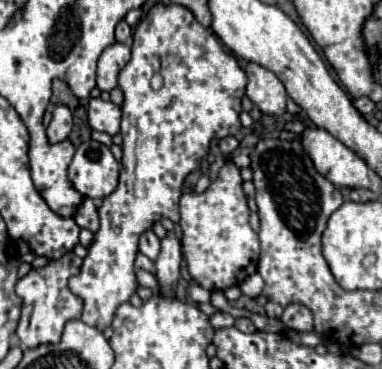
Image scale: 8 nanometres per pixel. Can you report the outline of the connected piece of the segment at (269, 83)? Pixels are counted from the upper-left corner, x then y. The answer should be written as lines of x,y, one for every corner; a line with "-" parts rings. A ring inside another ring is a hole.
249,62
245,66
245,74
247,74
247,96
251,98
251,102
255,106
259,106
259,110
263,114
283,114
285,112
285,88
281,84
281,80
267,68

